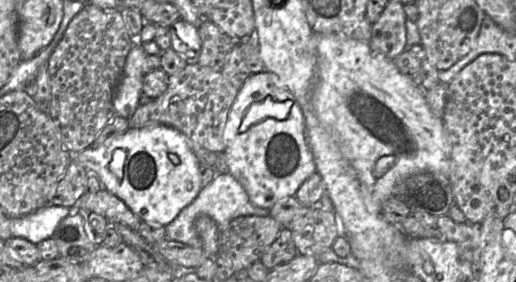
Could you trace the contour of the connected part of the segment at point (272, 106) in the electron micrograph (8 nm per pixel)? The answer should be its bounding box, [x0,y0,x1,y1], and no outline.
[223,71,316,210]

